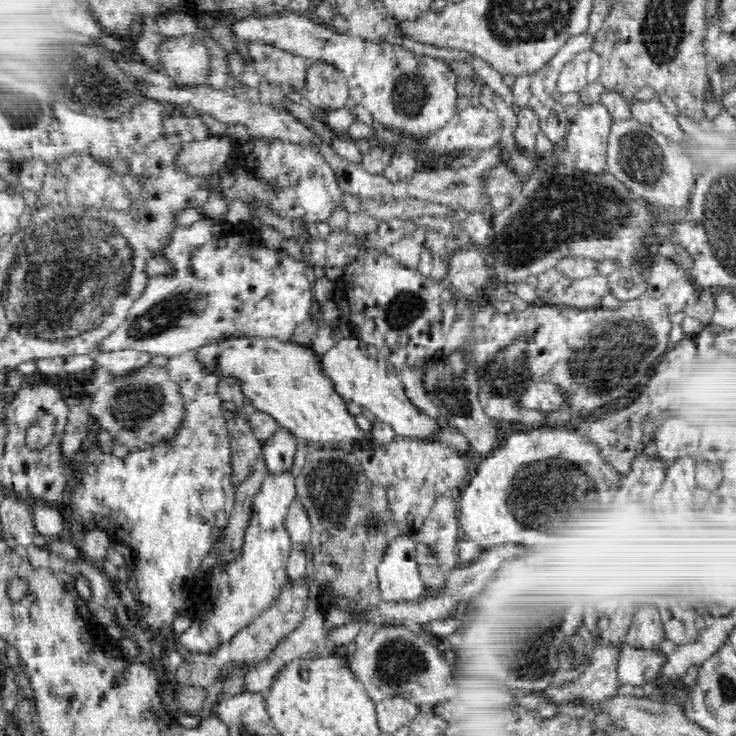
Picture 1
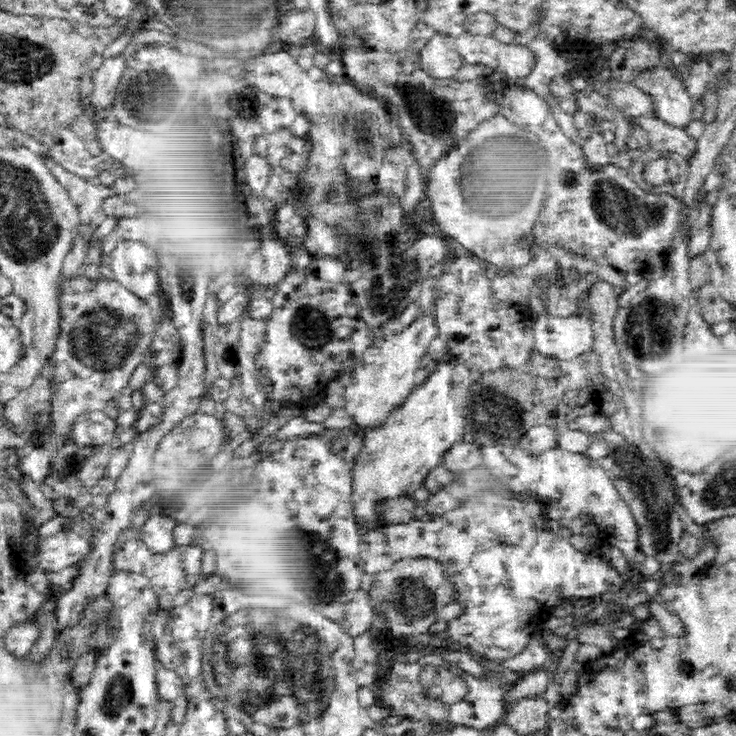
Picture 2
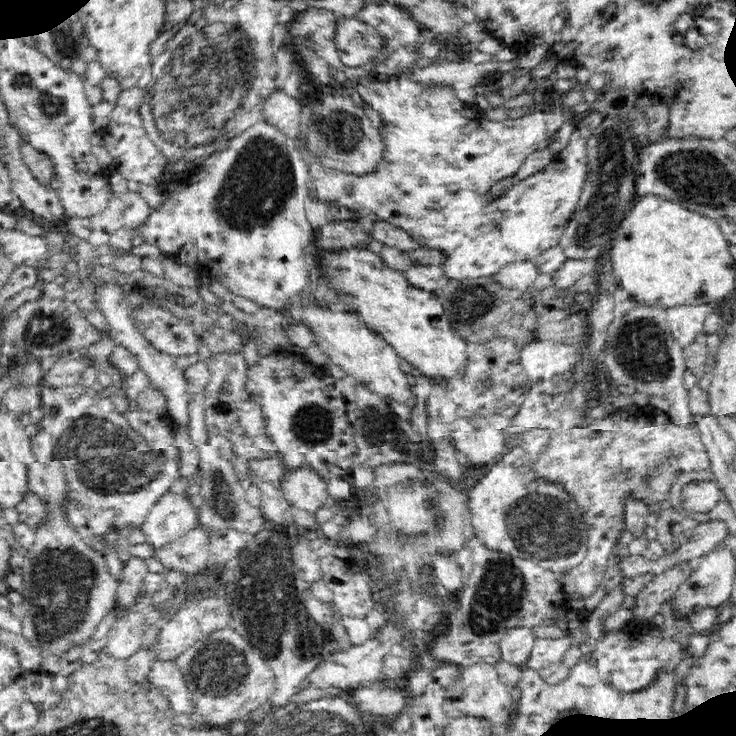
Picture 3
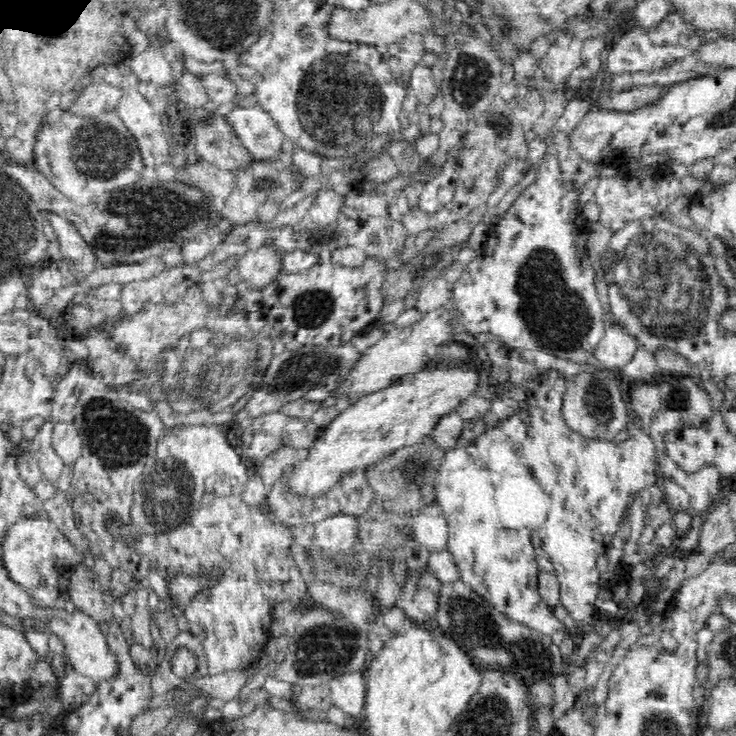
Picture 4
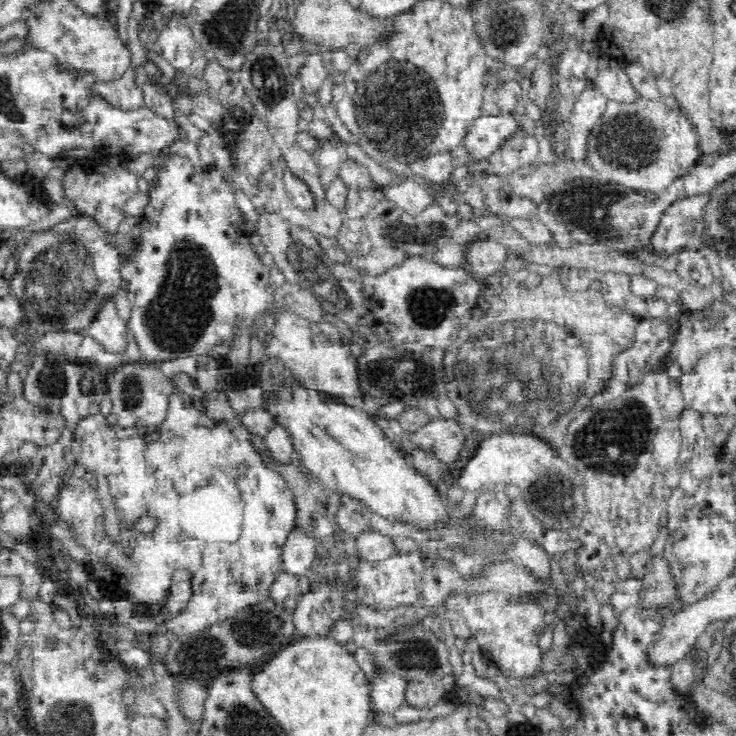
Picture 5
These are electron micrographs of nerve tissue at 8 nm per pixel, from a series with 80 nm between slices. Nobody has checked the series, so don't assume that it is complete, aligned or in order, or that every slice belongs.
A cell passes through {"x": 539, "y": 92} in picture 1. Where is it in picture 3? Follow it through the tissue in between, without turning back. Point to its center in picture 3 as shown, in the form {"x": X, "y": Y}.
{"x": 129, "y": 583}

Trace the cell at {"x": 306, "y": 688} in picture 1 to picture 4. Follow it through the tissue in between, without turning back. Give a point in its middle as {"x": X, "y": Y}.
{"x": 416, "y": 687}

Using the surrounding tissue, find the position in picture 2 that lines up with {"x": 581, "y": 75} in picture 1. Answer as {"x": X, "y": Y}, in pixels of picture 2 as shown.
{"x": 75, "y": 149}

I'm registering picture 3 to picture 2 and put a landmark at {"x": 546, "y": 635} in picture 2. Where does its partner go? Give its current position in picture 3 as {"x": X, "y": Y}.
{"x": 481, "y": 94}

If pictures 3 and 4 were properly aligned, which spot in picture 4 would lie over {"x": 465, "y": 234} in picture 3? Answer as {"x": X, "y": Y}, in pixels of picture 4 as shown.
{"x": 490, "y": 486}

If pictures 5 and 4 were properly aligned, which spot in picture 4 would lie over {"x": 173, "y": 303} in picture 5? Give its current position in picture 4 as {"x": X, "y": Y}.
{"x": 557, "y": 303}

